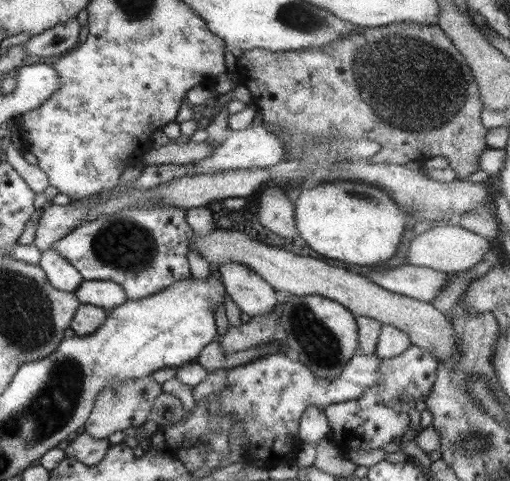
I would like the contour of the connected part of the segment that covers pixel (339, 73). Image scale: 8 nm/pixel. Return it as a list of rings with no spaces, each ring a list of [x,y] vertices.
[[[396,22],[377,28],[358,28],[351,34],[330,42],[326,47],[318,49],[302,49],[302,51],[280,51],[270,52],[264,49],[252,49],[242,53],[242,57],[236,59],[236,72],[242,77],[240,84],[250,90],[252,103],[260,108],[263,113],[263,121],[266,124],[272,124],[277,128],[284,128],[290,135],[290,152],[295,157],[309,146],[310,142],[325,142],[330,138],[366,138],[378,142],[384,147],[384,161],[371,161],[372,163],[384,163],[390,165],[403,165],[408,161],[419,161],[424,163],[433,157],[445,157],[449,159],[449,166],[455,171],[456,179],[465,179],[471,173],[479,170],[480,156],[487,150],[486,134],[487,129],[482,125],[481,111],[483,110],[483,101],[479,90],[479,85],[475,82],[475,77],[466,59],[456,50],[454,43],[442,31],[437,24],[416,24],[414,22]]]

